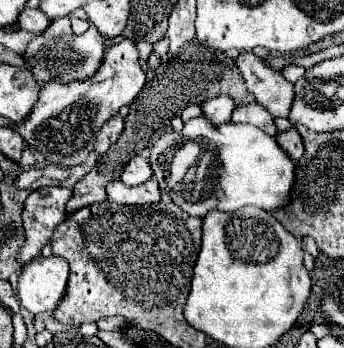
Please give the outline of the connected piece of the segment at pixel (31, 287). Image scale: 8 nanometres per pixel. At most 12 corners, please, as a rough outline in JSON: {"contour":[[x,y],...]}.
{"contour":[[37,257],[19,273],[19,303],[51,313],[65,293],[69,265]]}

